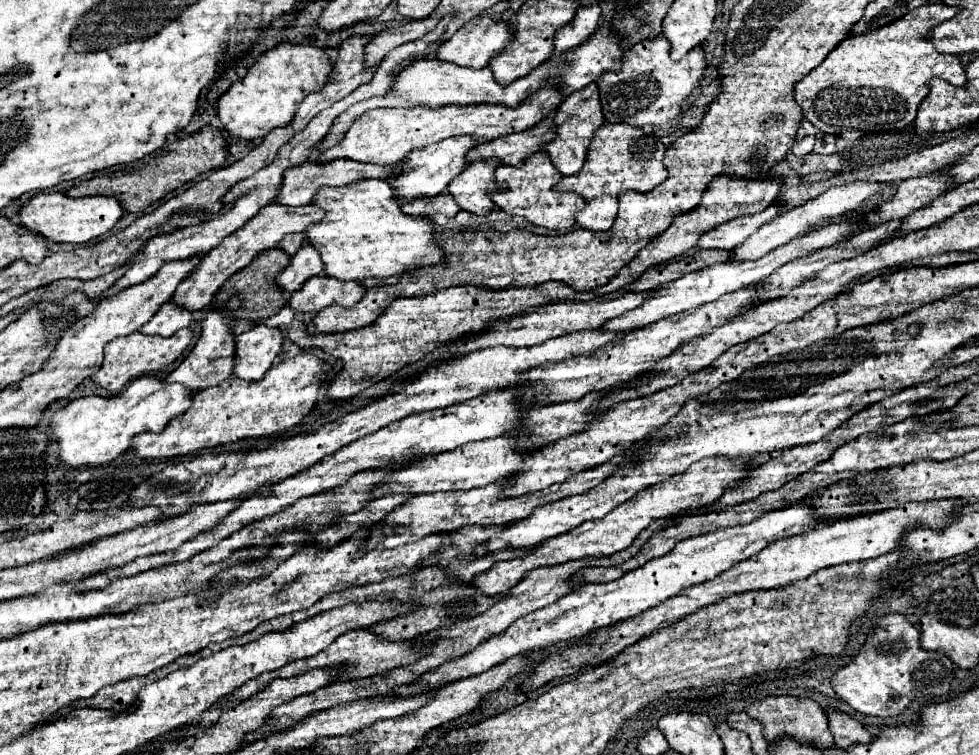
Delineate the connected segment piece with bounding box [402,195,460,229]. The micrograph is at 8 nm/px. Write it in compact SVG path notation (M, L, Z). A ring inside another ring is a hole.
M434 195L434 197L418 197L410 203L404 203L404 213L430 213L432 221L436 221L436 227L442 229L448 219L452 219L460 207L454 201L452 195Z

